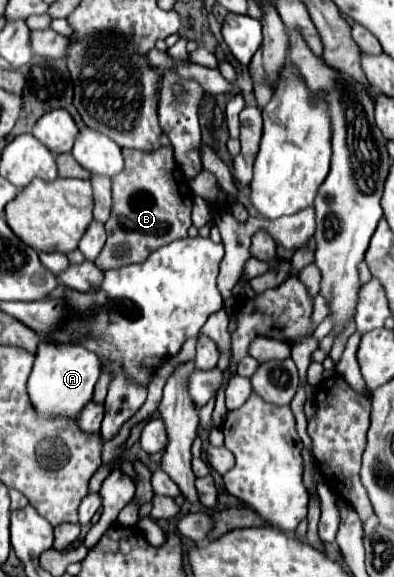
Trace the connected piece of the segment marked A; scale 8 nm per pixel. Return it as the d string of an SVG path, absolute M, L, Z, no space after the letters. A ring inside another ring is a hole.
M40 342L36 362L28 378L28 396L38 418L78 418L82 408L92 400L94 384L100 376L98 356L76 344Z

